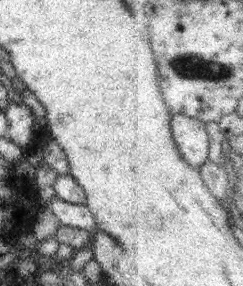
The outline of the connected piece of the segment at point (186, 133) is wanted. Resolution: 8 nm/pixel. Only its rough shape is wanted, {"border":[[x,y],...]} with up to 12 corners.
{"border":[[178,114],[173,130],[181,152],[201,169],[210,161],[206,122]]}

